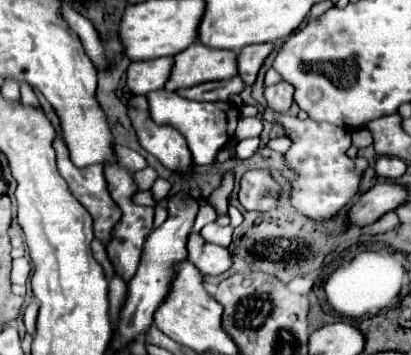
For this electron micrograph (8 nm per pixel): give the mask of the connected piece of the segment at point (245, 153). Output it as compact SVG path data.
M244 138L236 144L236 160L246 160L250 158L256 150L258 150L258 144L260 144L260 138Z

